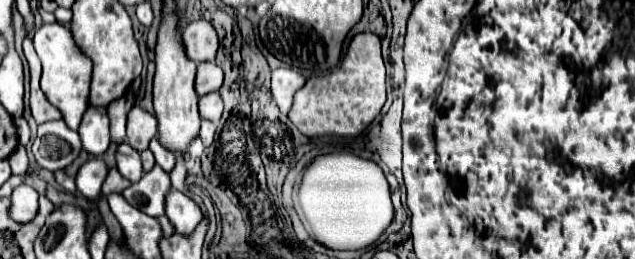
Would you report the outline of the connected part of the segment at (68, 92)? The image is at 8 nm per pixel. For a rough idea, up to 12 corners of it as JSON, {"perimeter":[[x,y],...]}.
{"perimeter":[[58,22],[36,29],[41,89],[75,131],[93,63]]}

